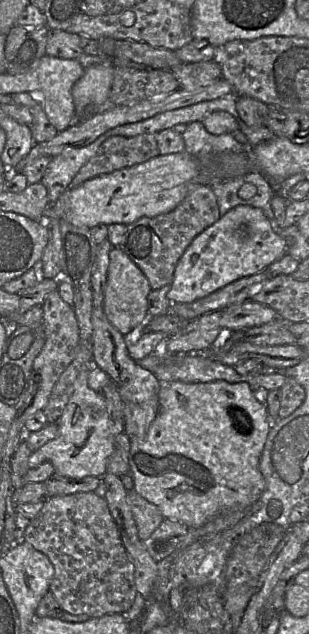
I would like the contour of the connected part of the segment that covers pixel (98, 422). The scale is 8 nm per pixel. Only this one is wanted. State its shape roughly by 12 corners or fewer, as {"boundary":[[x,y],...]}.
{"boundary":[[79,372],[57,436],[29,469],[103,477],[114,450],[105,397]]}

